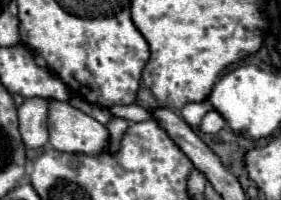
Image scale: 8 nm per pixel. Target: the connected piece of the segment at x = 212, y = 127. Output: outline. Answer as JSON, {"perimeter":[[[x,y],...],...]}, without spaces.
{"perimeter":[[[210,111],[204,115],[204,119],[200,121],[200,131],[202,133],[218,133],[224,127],[224,119],[218,111]]]}

